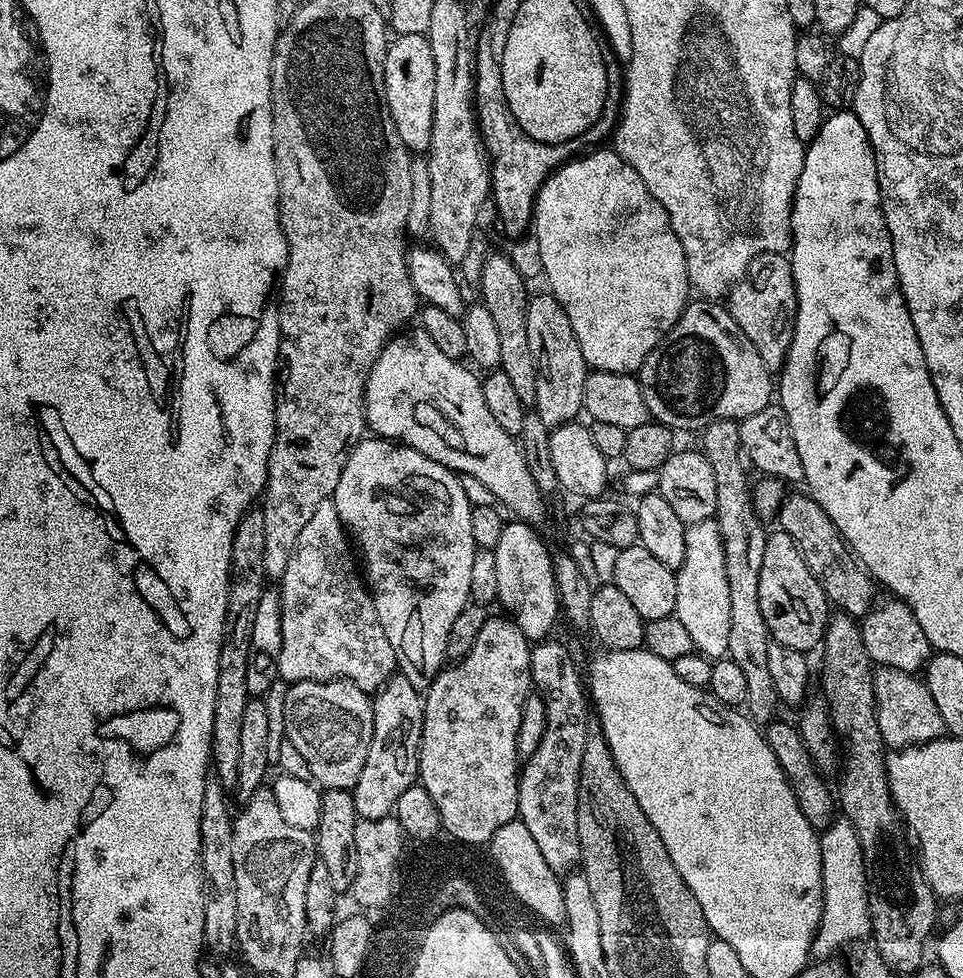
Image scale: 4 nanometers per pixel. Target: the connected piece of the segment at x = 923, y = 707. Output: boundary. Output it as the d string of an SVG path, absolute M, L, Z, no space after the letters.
M877 667L872 673L872 681L876 695L878 730L889 749L899 750L905 746L925 744L945 735L942 714L938 714L938 706L934 706L934 698L930 698L930 690L919 675Z

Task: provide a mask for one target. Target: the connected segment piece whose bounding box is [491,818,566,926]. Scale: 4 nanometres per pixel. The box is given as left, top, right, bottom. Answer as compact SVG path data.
M519 818L506 822L506 826L498 826L494 830L491 842L495 845L495 855L501 867L505 868L505 875L509 884L517 892L522 893L528 904L536 908L541 915L549 916L554 925L564 924L566 918L566 902L564 901L564 885L561 877L554 870L550 870L546 858L542 858L542 850L538 850L538 842L530 835L530 830Z

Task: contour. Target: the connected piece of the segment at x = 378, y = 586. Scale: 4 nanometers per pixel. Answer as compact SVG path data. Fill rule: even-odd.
M366 436L355 445L347 458L347 462L344 463L342 477L338 480L338 486L335 487L332 499L335 502L335 509L338 510L340 521L343 522L345 529L350 533L351 539L358 545L358 552L362 557L362 572L372 594L372 601L378 614L378 622L382 622L382 630L386 630L386 638L390 638L390 646L394 646L397 657L400 659L398 664L399 675L410 678L410 686L427 690L432 684L432 679L445 667L444 651L446 650L446 637L450 635L450 626L453 624L454 618L458 618L458 614L462 614L462 610L470 602L471 563L474 562L477 546L471 533L470 514L472 513L472 505L466 498L465 490L462 489L460 476L440 463L434 462L433 459L420 451L406 447L399 441Z

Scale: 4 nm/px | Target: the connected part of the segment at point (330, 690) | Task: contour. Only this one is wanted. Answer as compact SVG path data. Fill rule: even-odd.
M303 680L297 684L289 683L284 690L282 702L282 718L284 734L290 743L306 758L306 766L310 766L312 780L321 789L351 789L362 774L362 766L366 763L366 754L370 754L370 742L374 738L373 697L363 692L354 682L349 680Z

